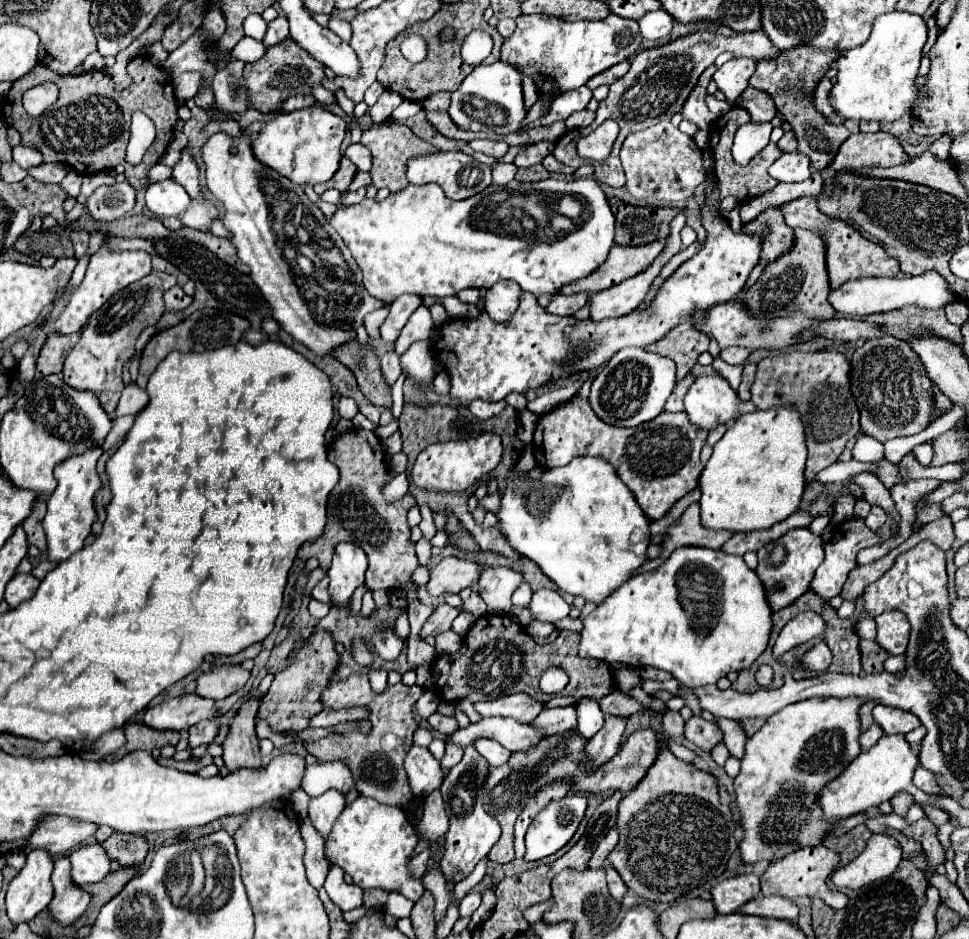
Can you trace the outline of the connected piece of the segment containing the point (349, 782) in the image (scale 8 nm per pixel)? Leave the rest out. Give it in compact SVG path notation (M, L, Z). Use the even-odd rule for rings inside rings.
M329 761L329 763L309 765L301 787L311 797L317 797L327 789L337 789L343 795L347 795L351 789L355 789L355 781L353 781L353 773L349 771L349 767L345 767L345 763Z

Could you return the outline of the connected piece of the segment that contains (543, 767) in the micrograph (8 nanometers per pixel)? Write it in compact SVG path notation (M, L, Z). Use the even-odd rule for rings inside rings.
M567 731L567 741L561 735L549 735L541 739L539 747L533 747L533 751L525 753L513 753L509 763L503 767L491 767L489 779L485 783L485 811L493 815L501 823L501 839L499 845L495 845L489 851L489 859L497 863L509 863L513 861L513 825L517 821L517 815L525 809L527 799L531 799L539 787L545 783L551 783L553 779L561 779L565 775L577 775L577 767L581 767L581 759L585 759L585 745L587 739L577 731ZM575 739L575 741L571 741Z

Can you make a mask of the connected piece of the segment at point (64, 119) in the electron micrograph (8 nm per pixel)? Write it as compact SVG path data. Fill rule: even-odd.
M147 55L135 57L129 63L127 71L133 79L131 87L127 87L125 91L115 91L107 73L89 71L79 77L73 75L65 77L57 75L55 71L49 71L49 67L45 65L37 65L33 71L29 71L29 75L17 79L11 91L7 93L7 103L3 105L5 123L21 133L23 145L39 147L39 151L45 157L45 163L55 163L55 161L67 163L79 175L93 175L105 169L113 169L115 165L125 165L127 181L135 189L143 189L149 185L149 169L163 157L163 153L171 143L173 125L177 121L177 101L169 73L165 73L163 67L155 67ZM45 81L53 81L59 87L59 99L43 115L29 117L23 109L21 97L27 89L41 85ZM135 111L143 111L157 127L155 143L145 153L141 165L129 165L125 161L131 115Z

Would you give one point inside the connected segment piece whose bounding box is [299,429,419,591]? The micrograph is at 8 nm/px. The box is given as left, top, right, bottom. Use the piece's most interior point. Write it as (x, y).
(357, 512)

